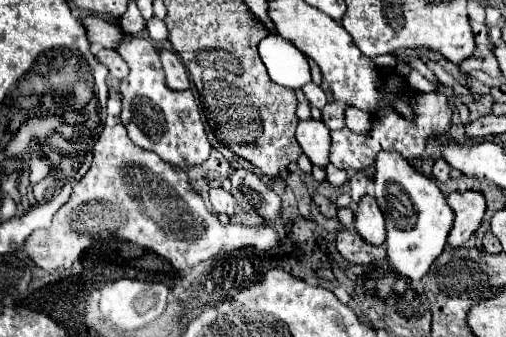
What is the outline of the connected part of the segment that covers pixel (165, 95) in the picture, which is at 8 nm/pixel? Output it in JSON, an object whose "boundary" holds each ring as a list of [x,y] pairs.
{"boundary":[[[123,33],[123,39],[115,51],[129,65],[129,75],[121,79],[121,123],[125,125],[129,139],[139,147],[157,153],[165,163],[185,169],[199,165],[209,157],[211,145],[201,121],[199,107],[191,91],[173,91],[165,83],[165,73],[155,51],[155,45],[147,39]]]}

